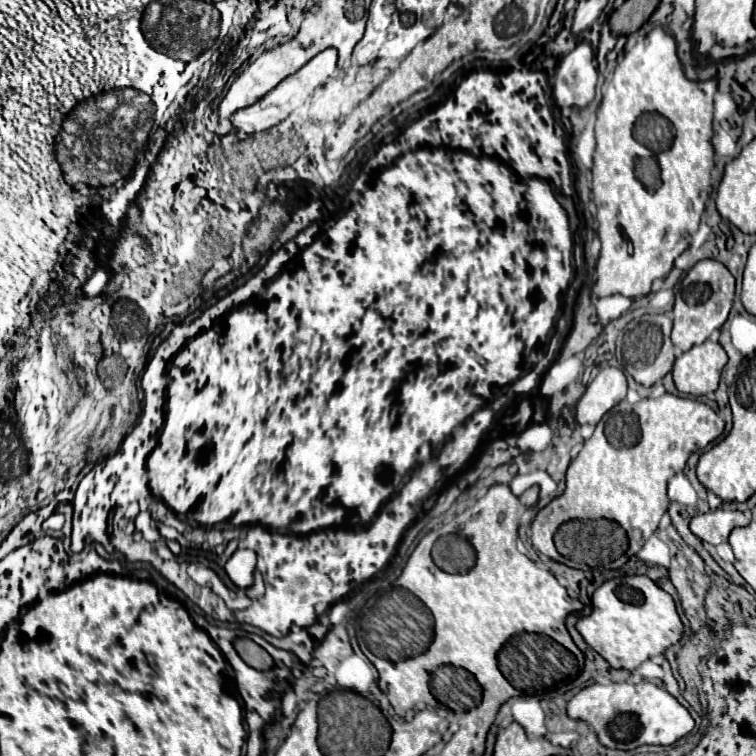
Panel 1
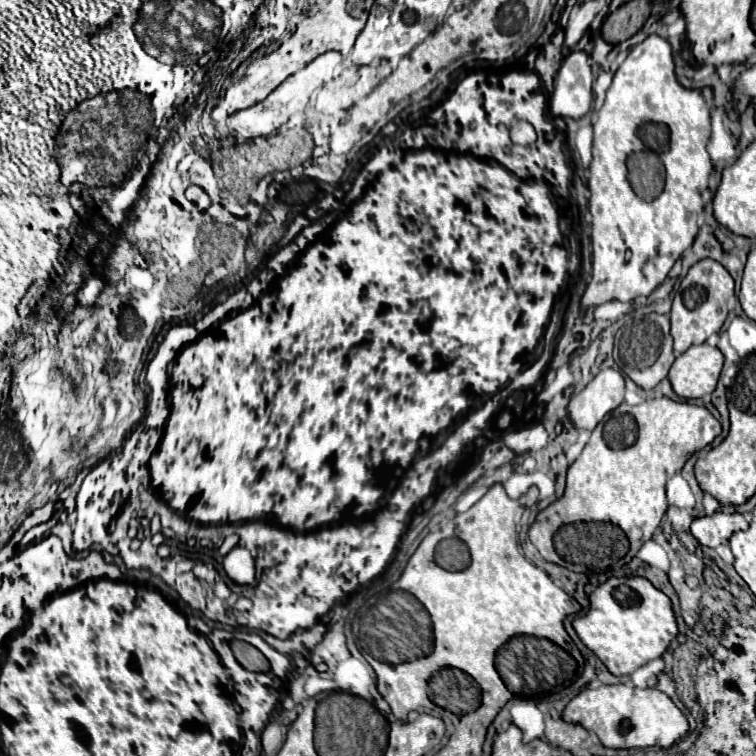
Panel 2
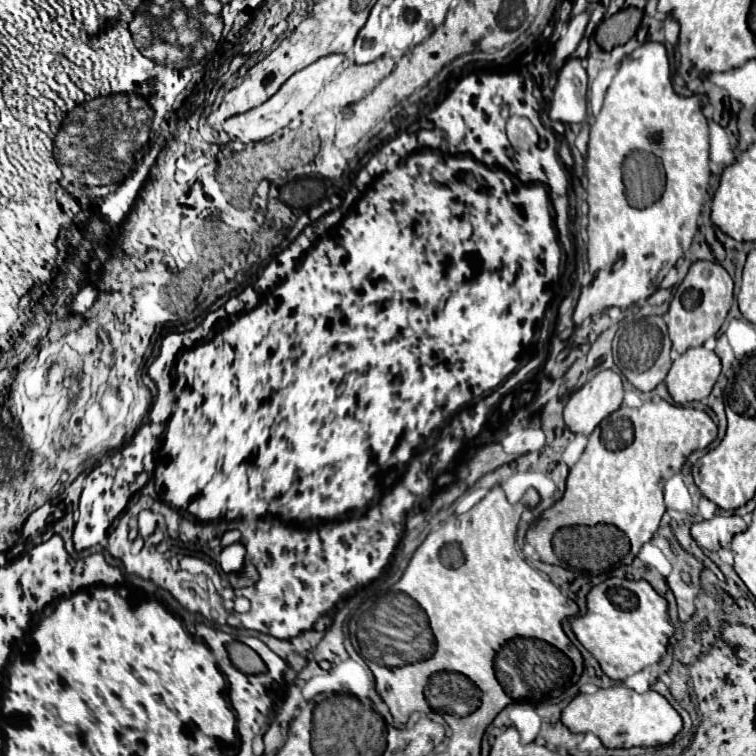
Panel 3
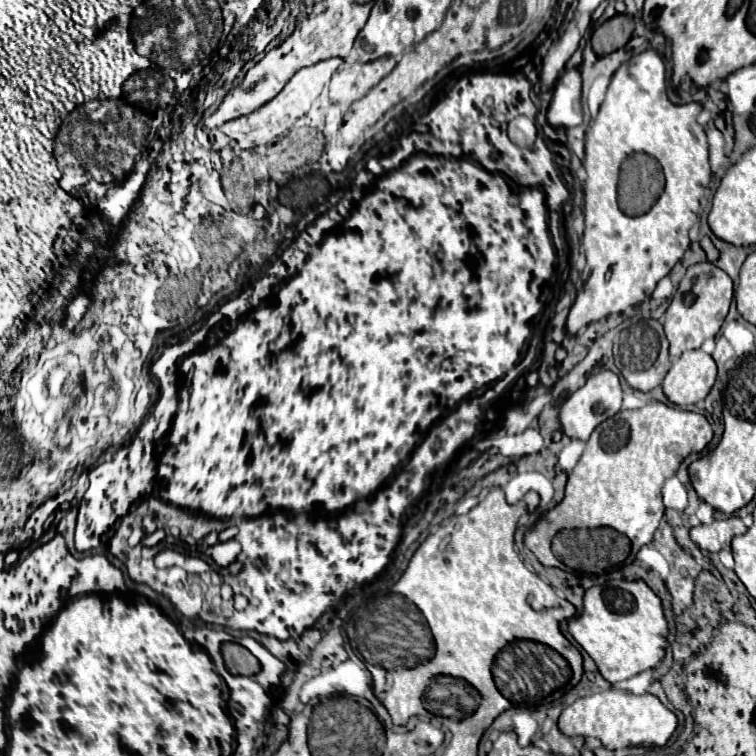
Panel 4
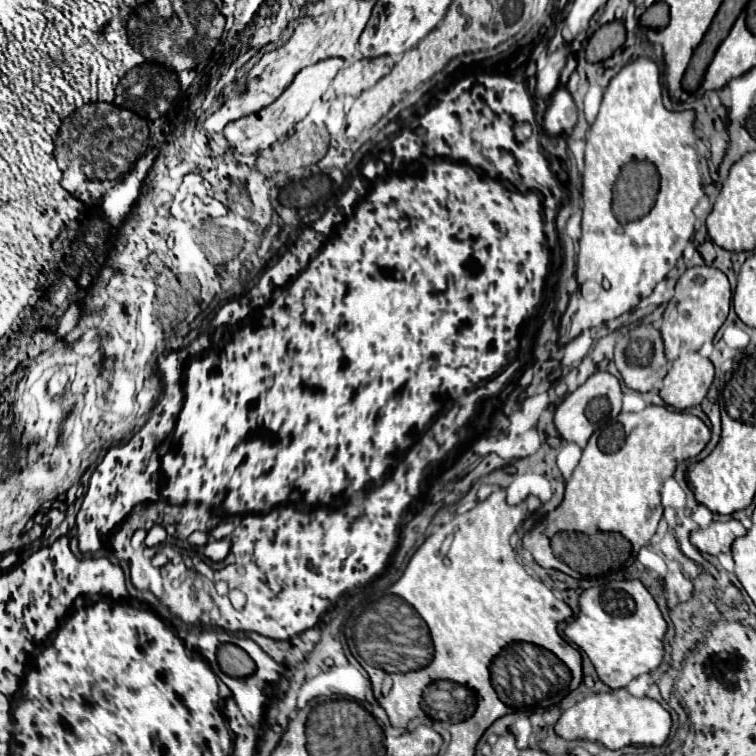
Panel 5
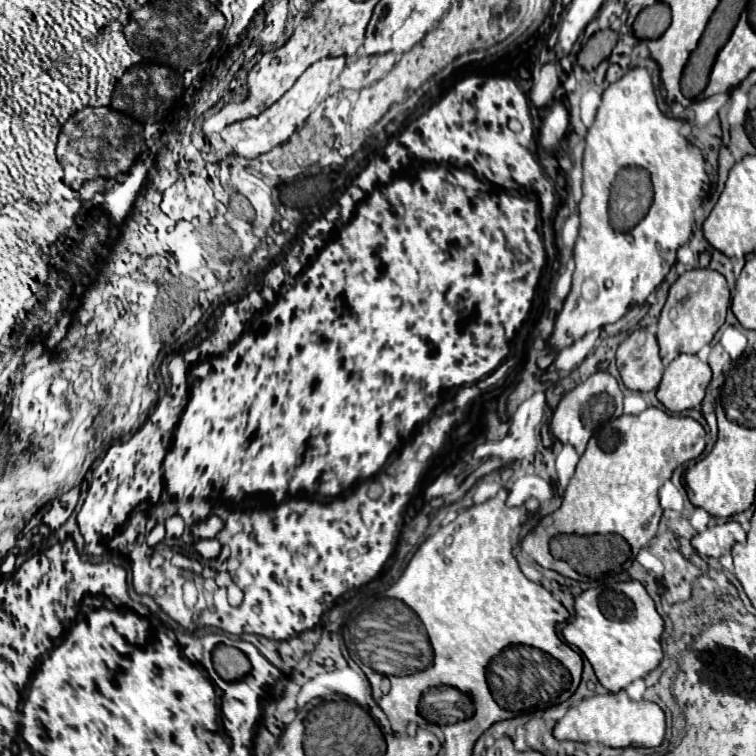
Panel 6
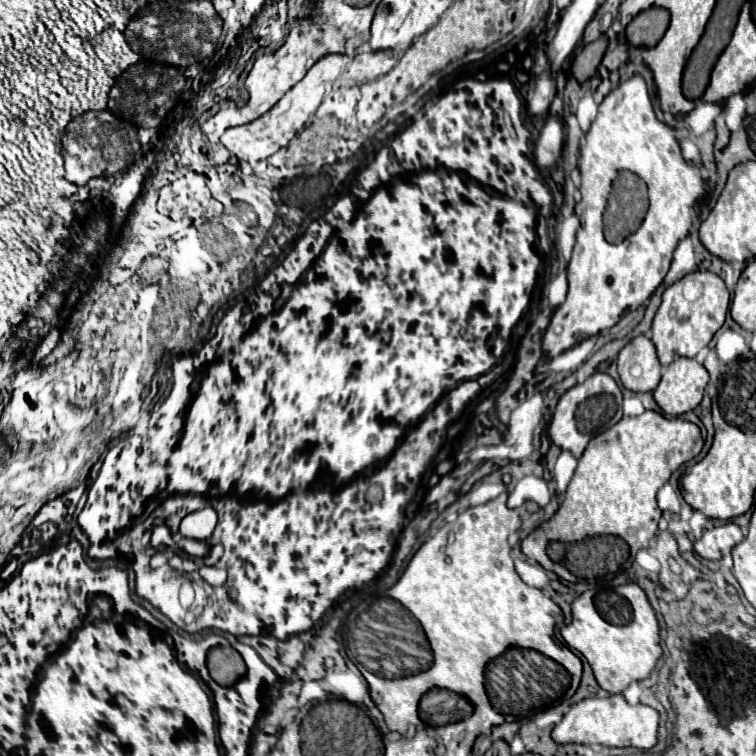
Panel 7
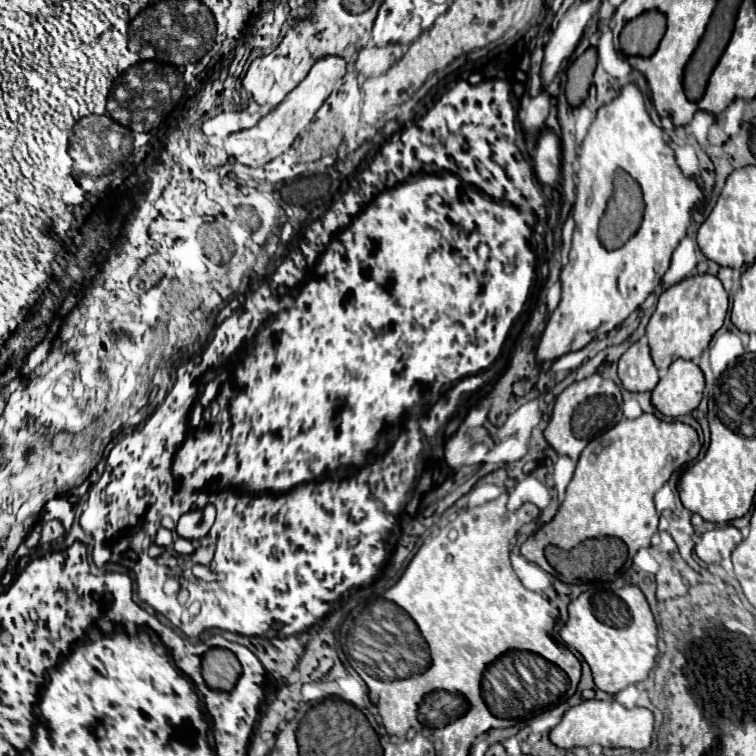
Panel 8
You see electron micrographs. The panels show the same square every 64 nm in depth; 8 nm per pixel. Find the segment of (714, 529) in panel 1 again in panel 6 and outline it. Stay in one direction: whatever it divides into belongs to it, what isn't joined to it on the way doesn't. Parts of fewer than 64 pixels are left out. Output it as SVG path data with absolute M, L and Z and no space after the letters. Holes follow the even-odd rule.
M734 520L726 522L726 524L718 524L712 526L700 534L696 534L692 538L692 546L696 548L696 552L700 556L710 556L710 558L720 558L730 554L730 548L736 542L744 542L746 540L746 532L742 530L742 526Z

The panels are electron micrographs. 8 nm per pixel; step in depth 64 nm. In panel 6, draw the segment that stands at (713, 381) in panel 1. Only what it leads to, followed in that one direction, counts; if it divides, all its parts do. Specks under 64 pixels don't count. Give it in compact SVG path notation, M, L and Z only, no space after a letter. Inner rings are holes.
M680 354L666 366L656 396L670 412L680 414L700 406L710 378L712 372L706 362L700 362L698 356Z

